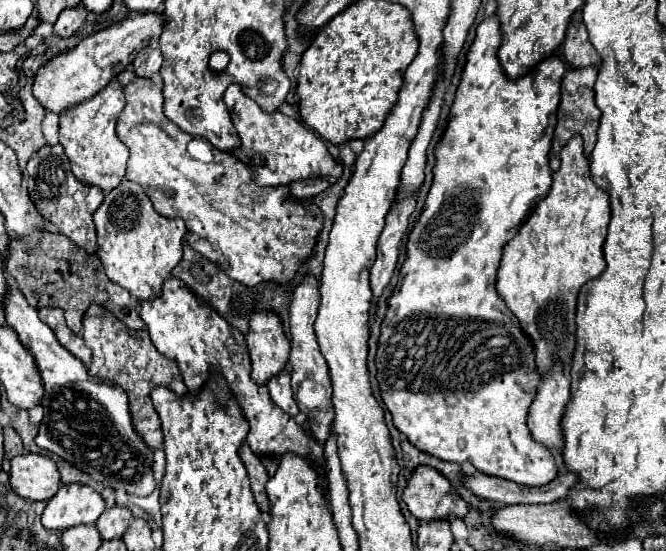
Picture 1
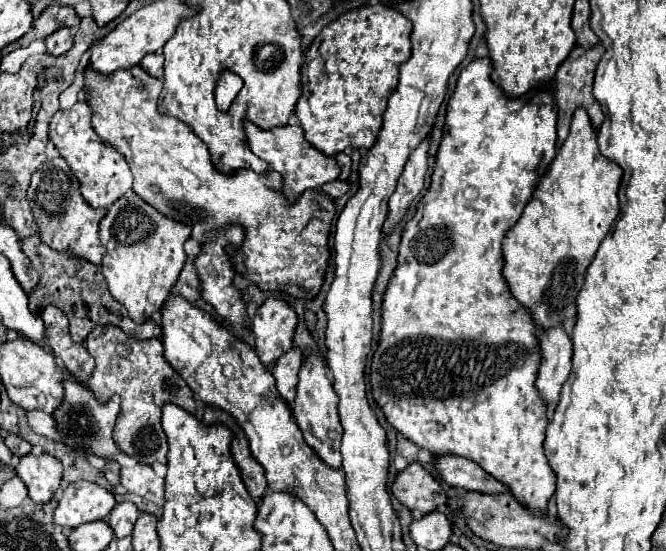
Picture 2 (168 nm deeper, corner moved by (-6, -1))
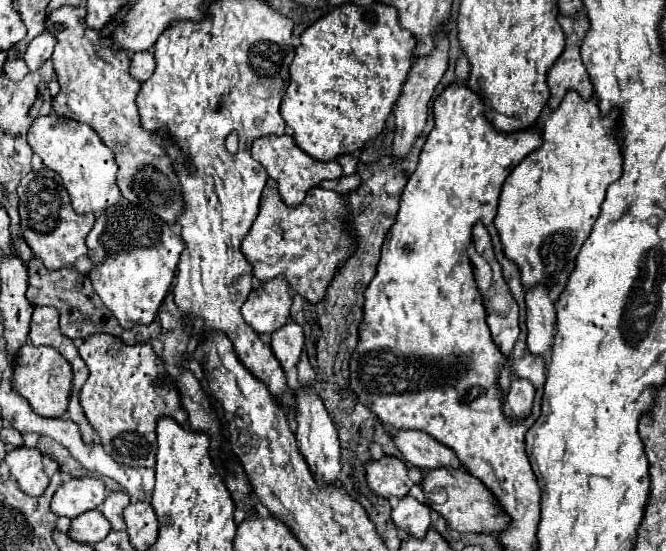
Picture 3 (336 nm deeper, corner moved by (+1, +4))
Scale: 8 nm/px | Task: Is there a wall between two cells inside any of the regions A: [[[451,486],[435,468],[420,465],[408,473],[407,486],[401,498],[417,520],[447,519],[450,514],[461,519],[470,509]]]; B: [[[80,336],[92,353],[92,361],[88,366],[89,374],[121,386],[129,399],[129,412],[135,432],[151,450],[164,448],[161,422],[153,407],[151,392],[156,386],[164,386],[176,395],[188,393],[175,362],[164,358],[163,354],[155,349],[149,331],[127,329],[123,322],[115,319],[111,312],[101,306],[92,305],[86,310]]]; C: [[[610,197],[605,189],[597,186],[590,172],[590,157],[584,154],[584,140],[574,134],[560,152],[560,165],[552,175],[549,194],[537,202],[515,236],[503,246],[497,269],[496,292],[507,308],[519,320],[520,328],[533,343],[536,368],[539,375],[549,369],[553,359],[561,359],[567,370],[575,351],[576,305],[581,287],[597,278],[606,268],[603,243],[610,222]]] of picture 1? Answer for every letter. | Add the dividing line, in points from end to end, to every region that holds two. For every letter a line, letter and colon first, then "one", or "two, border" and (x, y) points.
A: one
B: one
C: one

